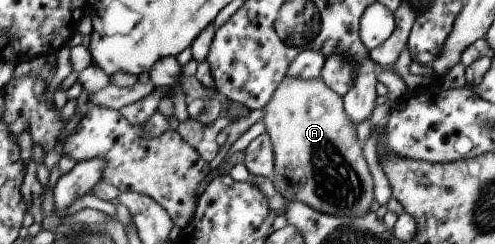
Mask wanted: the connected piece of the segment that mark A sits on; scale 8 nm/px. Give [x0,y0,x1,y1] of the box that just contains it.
[261,76,374,218]

